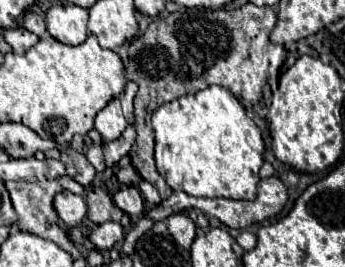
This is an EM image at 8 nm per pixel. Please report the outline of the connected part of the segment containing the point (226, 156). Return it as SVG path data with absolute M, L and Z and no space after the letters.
M209 85L195 95L179 97L161 105L151 117L154 131L154 157L157 171L173 191L185 191L193 197L233 197L253 201L257 197L259 169L263 165L263 138L261 129L247 117L243 105L235 95L219 85Z

